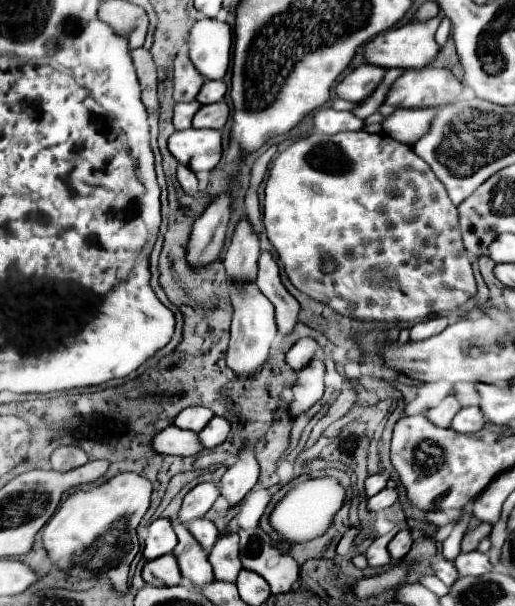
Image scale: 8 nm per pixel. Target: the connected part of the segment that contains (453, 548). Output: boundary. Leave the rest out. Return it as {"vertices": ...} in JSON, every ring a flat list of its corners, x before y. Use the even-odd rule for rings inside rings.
{"vertices":[[459,521,459,525,455,525,451,535,445,539,445,543,443,543,443,557,445,559,453,561,459,555,459,545,465,535,465,529,467,529,467,521]]}

